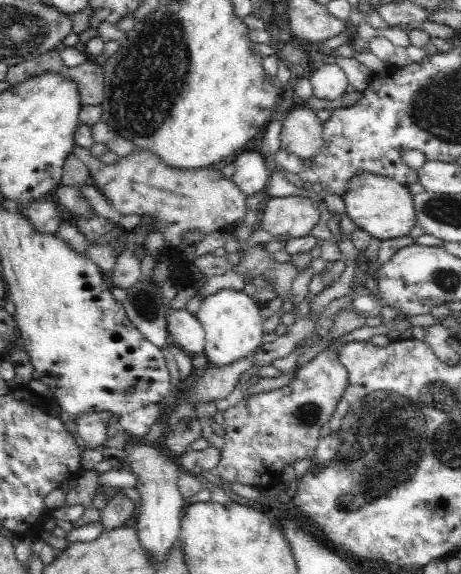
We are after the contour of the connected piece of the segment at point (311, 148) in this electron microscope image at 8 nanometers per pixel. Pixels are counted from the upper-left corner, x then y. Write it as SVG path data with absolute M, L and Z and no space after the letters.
M308 108L287 111L280 134L280 147L301 159L314 157L323 146L323 122Z

